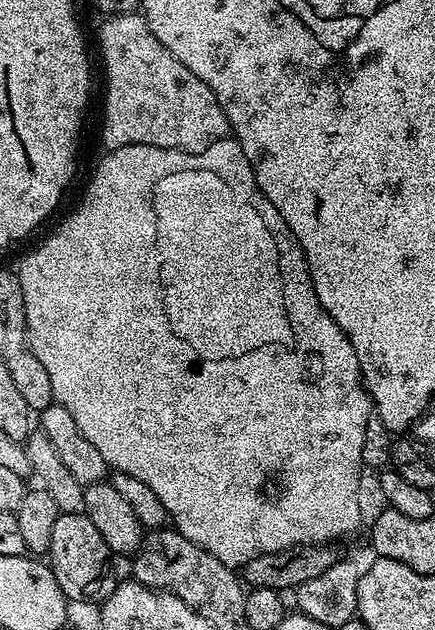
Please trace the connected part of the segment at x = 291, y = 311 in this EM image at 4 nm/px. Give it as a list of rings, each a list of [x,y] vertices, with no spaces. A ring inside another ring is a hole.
[[[235,138],[219,140],[214,146],[206,146],[201,152],[179,152],[178,150],[166,150],[158,146],[146,146],[145,144],[131,144],[121,148],[113,148],[103,153],[105,156],[96,164],[92,172],[92,181],[80,200],[80,205],[57,226],[56,232],[52,232],[18,267],[20,285],[22,286],[22,302],[26,306],[26,326],[28,327],[28,344],[32,347],[34,358],[42,362],[46,374],[50,377],[50,386],[54,386],[55,403],[66,406],[74,417],[78,430],[82,430],[83,436],[102,453],[106,458],[109,469],[117,472],[131,474],[141,482],[146,482],[154,494],[158,494],[162,506],[166,506],[168,519],[171,527],[181,532],[190,542],[202,546],[218,562],[222,562],[227,568],[233,570],[243,569],[250,558],[258,558],[258,554],[274,554],[278,550],[286,550],[303,544],[327,545],[332,539],[340,540],[348,536],[360,524],[360,471],[365,471],[362,448],[366,437],[367,419],[374,413],[372,397],[368,395],[368,389],[364,387],[364,375],[360,372],[358,354],[350,346],[346,334],[326,314],[322,302],[318,302],[318,294],[314,294],[312,279],[308,273],[308,263],[304,257],[304,251],[300,243],[294,238],[294,234],[286,226],[282,214],[274,210],[270,198],[262,194],[258,182],[254,178],[254,170],[250,162],[246,162],[246,154],[242,154],[240,141]]]

